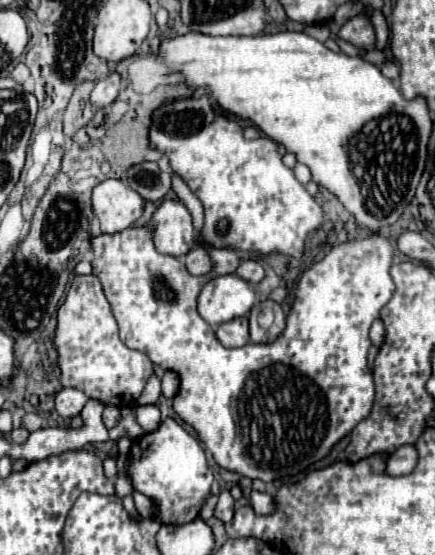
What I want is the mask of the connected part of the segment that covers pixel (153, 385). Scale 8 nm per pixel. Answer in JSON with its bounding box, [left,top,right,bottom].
[130,374,160,410]

